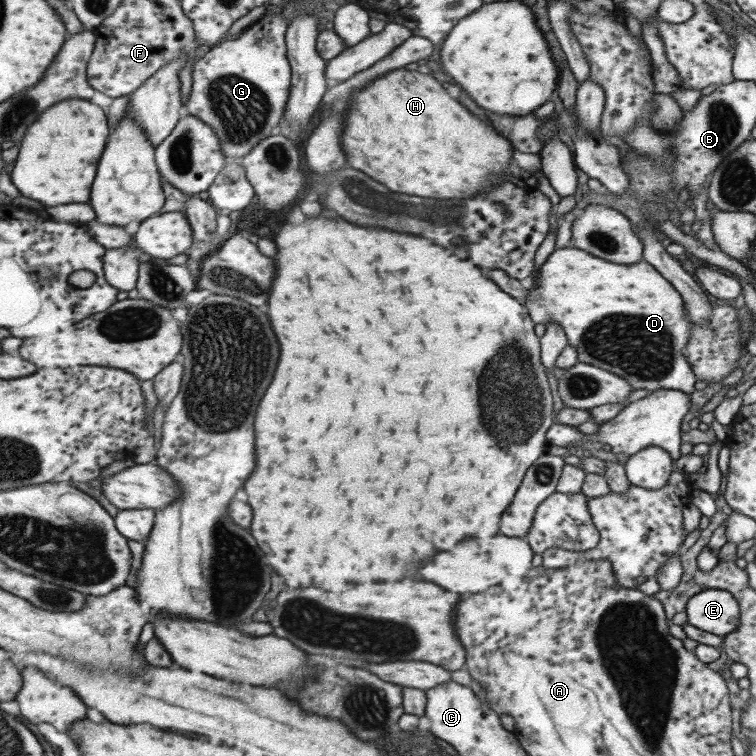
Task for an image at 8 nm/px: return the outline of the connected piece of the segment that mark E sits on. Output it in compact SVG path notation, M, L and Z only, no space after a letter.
M702 589L689 597L684 611L691 626L721 637L739 622L737 601L725 590Z

